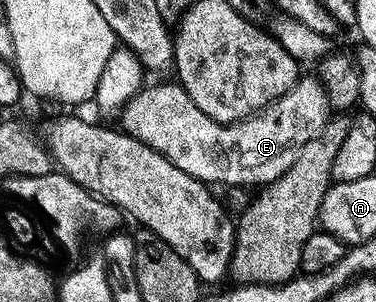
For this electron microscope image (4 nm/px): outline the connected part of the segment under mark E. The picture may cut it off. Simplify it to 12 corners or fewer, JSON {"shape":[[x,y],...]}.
{"shape":[[315,74],[239,123],[176,81],[145,86],[128,134],[205,185],[282,177],[329,121]]}

